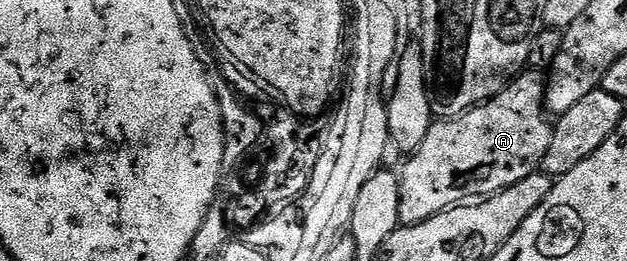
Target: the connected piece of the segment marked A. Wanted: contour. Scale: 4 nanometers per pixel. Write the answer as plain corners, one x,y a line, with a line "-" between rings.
525,68
497,97
468,109
457,117
433,120
422,147
407,158
404,170
399,170
400,202
398,215
401,225
417,225
454,205
469,199
480,199
485,195
501,193
506,187
526,179
526,175
537,172
550,151
553,122
544,108
544,86
546,77
539,69

